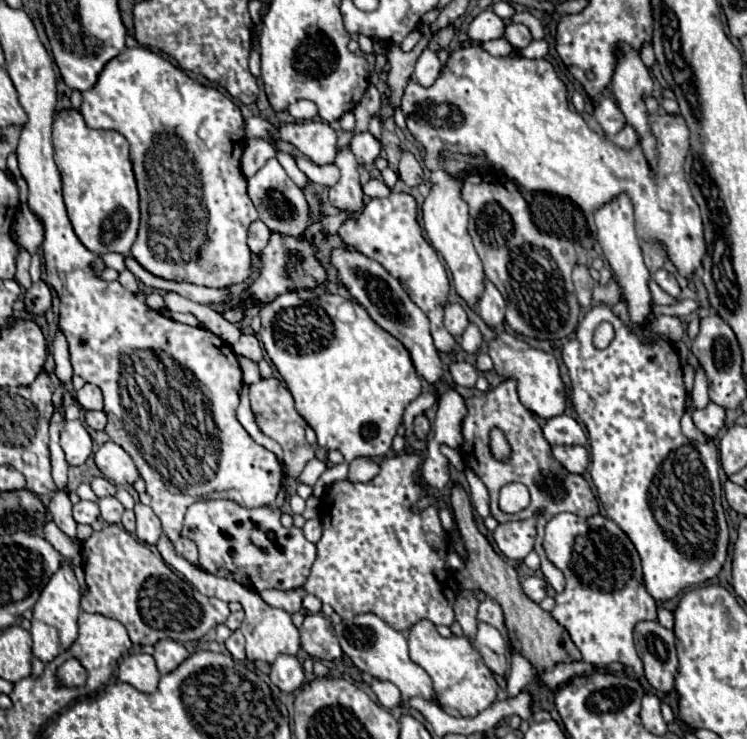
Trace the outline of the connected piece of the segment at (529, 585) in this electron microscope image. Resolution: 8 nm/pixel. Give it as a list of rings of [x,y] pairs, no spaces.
[[[529,576],[523,580],[523,590],[533,602],[541,602],[547,596],[547,582],[539,576]]]

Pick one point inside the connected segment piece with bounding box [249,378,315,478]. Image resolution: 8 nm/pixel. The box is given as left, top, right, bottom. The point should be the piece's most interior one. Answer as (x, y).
(272, 403)

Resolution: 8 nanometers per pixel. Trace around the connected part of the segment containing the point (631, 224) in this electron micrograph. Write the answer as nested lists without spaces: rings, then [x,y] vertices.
[[[625,192],[619,194],[611,202],[603,204],[601,208],[597,208],[595,214],[593,214],[593,218],[595,218],[595,224],[597,224],[599,244],[603,248],[603,256],[611,264],[611,270],[613,270],[617,282],[625,290],[625,302],[629,306],[631,320],[635,324],[641,324],[641,322],[645,322],[647,314],[651,312],[651,304],[649,304],[651,302],[651,292],[649,292],[649,286],[647,286],[647,280],[649,280],[651,274],[649,274],[649,270],[643,264],[639,238],[635,234],[635,220],[633,220],[631,198]]]

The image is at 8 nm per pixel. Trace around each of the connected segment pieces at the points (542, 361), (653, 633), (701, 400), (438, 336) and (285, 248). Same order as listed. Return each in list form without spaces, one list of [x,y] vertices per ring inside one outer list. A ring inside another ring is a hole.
[[[503,332],[489,344],[489,356],[493,358],[495,372],[501,378],[515,378],[517,390],[519,390],[519,400],[525,404],[527,410],[531,410],[539,418],[553,418],[563,414],[565,410],[565,388],[559,376],[559,364],[553,354],[541,352],[525,344],[523,340]]]
[[[643,620],[635,626],[633,636],[637,654],[645,664],[645,678],[649,684],[661,694],[671,692],[677,672],[675,634],[659,622]]]
[[[703,368],[695,370],[695,386],[693,386],[693,404],[695,408],[707,406],[709,404],[709,396],[707,396],[707,376]]]
[[[389,194],[387,198],[373,198],[365,204],[363,212],[355,220],[343,222],[339,228],[343,242],[353,244],[367,258],[377,260],[385,270],[395,276],[409,298],[427,314],[431,322],[431,336],[439,352],[451,354],[455,348],[455,338],[443,326],[443,306],[449,296],[449,278],[435,252],[435,248],[423,238],[421,226],[417,222],[417,202],[409,194]]]
[[[271,232],[271,238],[269,238],[269,244],[267,248],[259,254],[261,258],[261,270],[259,270],[259,276],[245,288],[243,296],[233,302],[233,306],[227,306],[221,316],[231,322],[231,324],[237,324],[245,318],[245,312],[253,306],[259,306],[261,304],[269,304],[273,302],[277,296],[285,294],[285,292],[291,292],[291,290],[301,290],[301,288],[317,288],[321,282],[325,282],[327,279],[327,273],[322,264],[318,261],[315,254],[317,252],[317,246],[313,240],[307,240],[305,236],[299,236],[299,240],[295,236],[283,236],[279,232]],[[289,254],[295,254],[295,260],[289,260]]]

